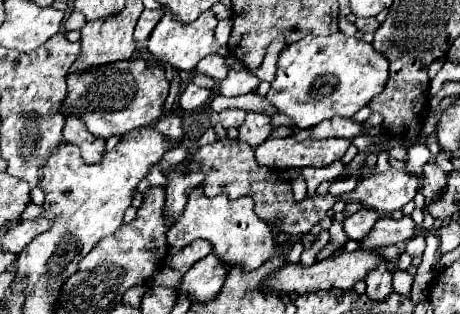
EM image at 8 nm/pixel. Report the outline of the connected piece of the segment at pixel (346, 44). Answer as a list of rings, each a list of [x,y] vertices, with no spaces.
[[[344,32],[330,36],[312,36],[288,44],[278,58],[278,72],[270,84],[266,100],[294,120],[298,128],[312,128],[334,116],[352,118],[388,80],[388,60],[372,48],[372,44],[350,38]]]

